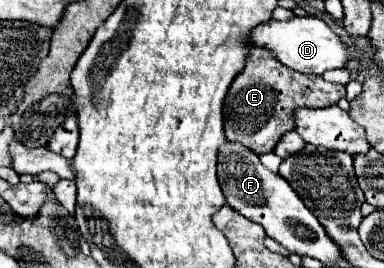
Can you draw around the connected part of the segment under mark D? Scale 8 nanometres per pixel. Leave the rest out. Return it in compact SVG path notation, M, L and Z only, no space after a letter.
M291 18L285 22L267 22L261 28L255 28L251 32L251 44L263 46L271 50L279 62L285 66L301 72L301 74L317 74L321 76L327 70L345 68L345 64L351 60L351 48L345 46L345 42L319 18Z

